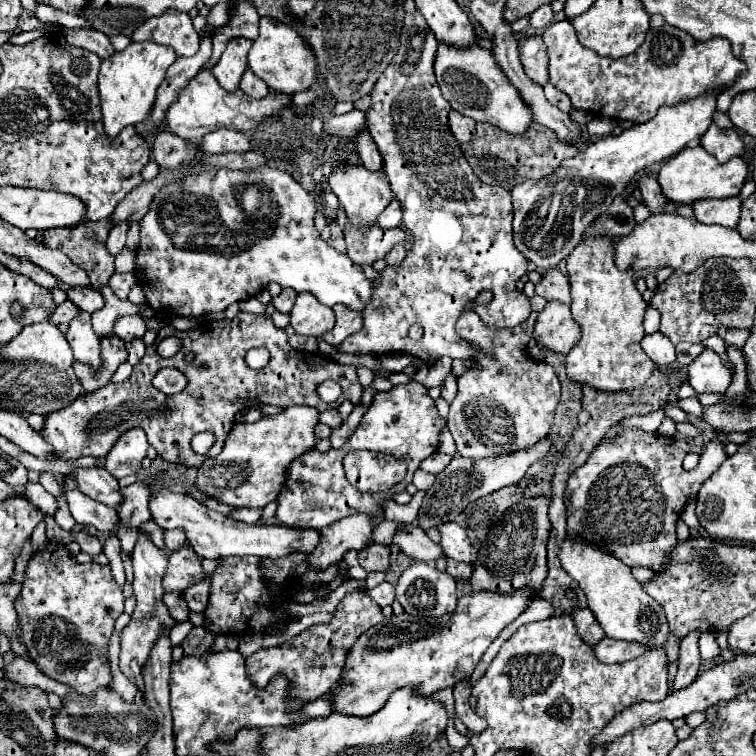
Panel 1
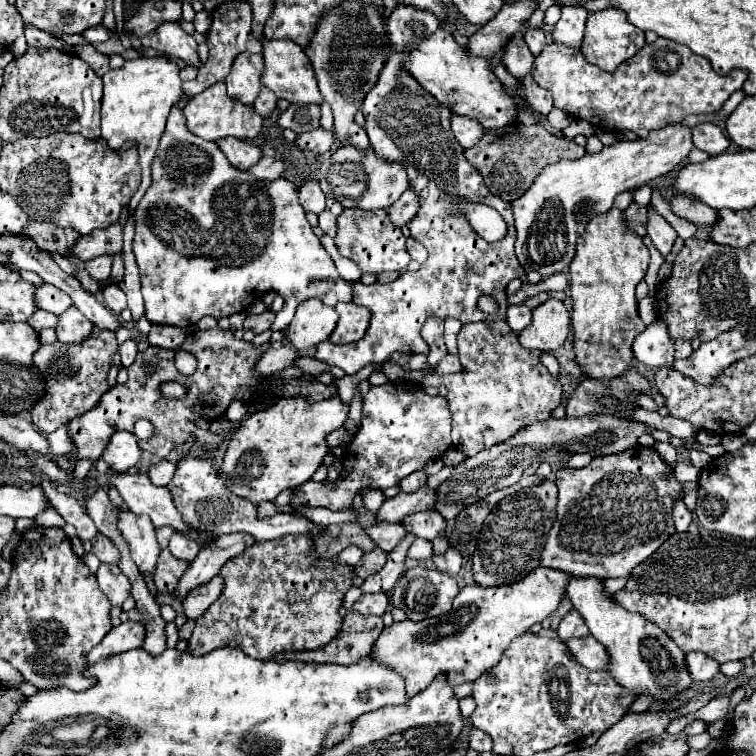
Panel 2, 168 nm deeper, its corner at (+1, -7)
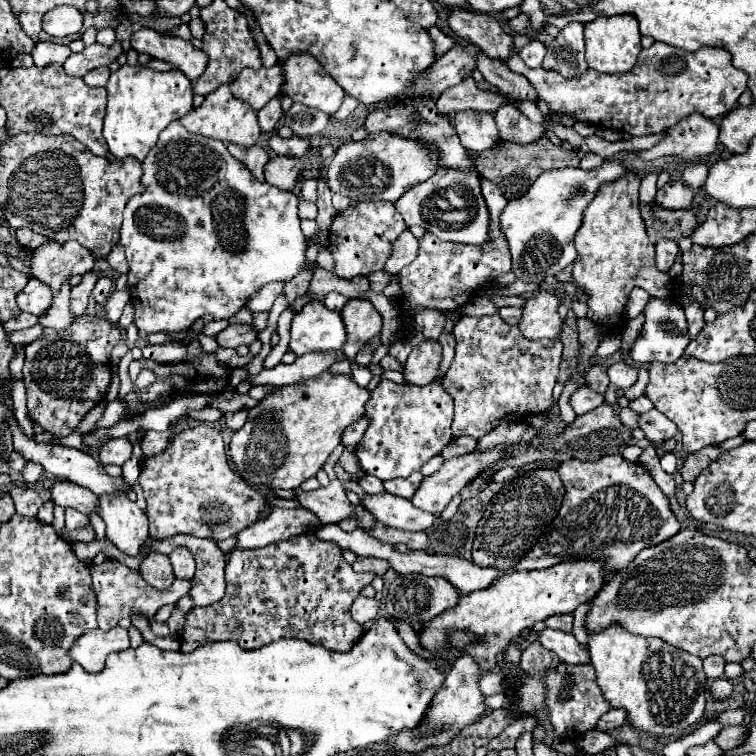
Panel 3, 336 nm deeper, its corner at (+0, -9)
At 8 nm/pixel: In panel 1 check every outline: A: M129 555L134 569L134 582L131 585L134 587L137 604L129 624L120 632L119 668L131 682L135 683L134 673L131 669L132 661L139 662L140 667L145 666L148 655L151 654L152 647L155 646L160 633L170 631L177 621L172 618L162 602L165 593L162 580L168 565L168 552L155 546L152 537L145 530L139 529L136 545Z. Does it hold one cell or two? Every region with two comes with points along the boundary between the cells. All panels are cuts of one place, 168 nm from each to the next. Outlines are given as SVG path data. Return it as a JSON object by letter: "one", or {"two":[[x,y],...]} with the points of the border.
{"A":"one"}

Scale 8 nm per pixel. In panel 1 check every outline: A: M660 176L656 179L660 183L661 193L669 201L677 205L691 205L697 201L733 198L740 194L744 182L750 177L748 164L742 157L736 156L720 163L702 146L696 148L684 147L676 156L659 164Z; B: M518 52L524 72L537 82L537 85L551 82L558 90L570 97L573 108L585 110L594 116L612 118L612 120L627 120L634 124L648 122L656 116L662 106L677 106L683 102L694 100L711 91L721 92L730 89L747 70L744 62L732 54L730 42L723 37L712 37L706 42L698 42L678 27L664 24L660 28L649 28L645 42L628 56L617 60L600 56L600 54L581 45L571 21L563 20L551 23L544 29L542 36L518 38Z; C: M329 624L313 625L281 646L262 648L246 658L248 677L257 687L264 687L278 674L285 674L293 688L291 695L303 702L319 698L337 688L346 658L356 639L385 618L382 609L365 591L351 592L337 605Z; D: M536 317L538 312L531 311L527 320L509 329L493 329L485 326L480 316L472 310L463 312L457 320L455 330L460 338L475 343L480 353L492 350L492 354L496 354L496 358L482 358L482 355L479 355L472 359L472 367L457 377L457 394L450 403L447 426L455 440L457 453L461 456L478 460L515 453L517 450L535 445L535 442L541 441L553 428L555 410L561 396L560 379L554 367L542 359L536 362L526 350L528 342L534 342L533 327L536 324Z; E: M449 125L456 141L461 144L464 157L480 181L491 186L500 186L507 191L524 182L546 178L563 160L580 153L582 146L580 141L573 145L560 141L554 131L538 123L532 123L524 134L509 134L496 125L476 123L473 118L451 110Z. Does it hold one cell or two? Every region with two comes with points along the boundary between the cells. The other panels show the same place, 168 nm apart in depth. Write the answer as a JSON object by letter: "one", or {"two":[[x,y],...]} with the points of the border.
{"A":"one","B":{"two":[[541,36],[546,48],[549,80]]},"C":"one","D":"one","E":{"two":[[477,123],[471,140],[461,144]]}}

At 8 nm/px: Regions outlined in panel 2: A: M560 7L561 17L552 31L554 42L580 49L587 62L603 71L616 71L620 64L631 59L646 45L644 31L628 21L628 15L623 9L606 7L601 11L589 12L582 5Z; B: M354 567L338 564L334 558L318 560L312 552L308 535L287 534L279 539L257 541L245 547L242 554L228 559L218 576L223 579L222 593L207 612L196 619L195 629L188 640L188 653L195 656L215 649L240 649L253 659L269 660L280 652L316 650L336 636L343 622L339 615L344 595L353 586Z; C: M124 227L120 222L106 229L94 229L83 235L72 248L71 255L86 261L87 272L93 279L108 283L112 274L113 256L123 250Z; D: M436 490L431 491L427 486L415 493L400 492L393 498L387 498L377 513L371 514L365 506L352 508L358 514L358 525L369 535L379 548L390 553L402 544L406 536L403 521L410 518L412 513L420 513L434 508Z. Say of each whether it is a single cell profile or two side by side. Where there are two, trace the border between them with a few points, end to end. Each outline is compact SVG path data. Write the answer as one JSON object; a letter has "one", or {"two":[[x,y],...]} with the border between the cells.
{"A":{"two":[[589,12],[579,45],[580,48]]},"B":"one","C":{"two":[[113,255],[103,254],[94,256],[86,262]]},"D":{"two":[[374,514],[374,518],[377,521],[398,522],[401,524]]}}

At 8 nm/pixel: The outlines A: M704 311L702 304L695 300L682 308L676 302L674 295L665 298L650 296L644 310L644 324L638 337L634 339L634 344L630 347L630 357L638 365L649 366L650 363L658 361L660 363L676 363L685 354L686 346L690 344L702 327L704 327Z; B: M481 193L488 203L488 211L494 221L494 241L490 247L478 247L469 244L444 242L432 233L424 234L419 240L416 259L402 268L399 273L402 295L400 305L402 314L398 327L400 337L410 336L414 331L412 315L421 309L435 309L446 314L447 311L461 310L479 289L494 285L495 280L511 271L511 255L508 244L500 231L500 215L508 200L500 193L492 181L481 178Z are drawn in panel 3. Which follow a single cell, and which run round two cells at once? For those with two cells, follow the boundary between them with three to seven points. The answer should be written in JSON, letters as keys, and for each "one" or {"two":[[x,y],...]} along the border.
{"A":{"two":[[683,308],[687,324],[690,340]]},"B":"one"}

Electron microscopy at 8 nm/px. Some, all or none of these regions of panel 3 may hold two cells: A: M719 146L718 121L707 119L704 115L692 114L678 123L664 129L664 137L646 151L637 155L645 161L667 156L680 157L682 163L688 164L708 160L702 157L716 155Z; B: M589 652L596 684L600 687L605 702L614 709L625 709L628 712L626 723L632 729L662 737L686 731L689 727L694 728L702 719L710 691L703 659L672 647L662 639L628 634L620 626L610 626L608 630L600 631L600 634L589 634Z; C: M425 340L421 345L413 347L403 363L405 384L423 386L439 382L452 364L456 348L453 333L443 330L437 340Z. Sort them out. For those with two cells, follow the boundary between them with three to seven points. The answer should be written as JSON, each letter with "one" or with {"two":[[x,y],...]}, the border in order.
{"A":"one","B":"one","C":{"two":[[437,340],[442,350],[440,362],[441,375]]}}

